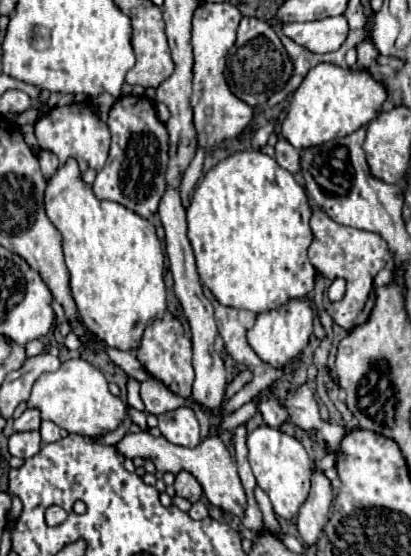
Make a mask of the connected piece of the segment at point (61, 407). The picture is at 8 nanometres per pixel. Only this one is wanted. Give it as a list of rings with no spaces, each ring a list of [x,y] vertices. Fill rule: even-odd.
[[[82,358],[68,360],[56,372],[42,374],[32,386],[28,406],[38,408],[42,412],[42,420],[50,420],[66,432],[78,436],[100,436],[112,432],[126,418],[124,402],[110,394],[102,372]]]

